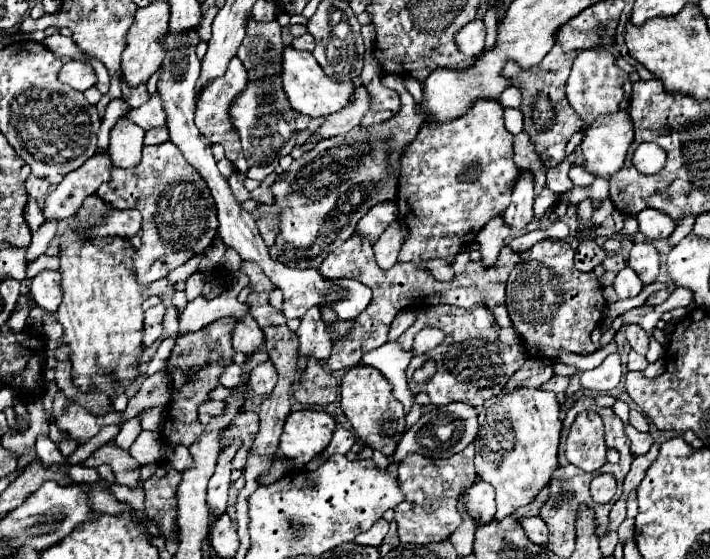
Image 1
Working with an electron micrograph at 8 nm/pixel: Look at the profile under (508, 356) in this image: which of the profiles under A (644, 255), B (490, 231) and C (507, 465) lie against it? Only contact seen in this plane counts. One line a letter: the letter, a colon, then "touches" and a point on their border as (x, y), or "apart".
A: apart
B: apart
C: touches (493, 396)

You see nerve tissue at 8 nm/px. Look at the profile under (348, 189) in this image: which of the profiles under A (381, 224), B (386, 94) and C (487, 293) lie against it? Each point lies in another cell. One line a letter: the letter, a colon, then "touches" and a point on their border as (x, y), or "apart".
A: touches (366, 212)
B: touches (391, 116)
C: touches (335, 250)

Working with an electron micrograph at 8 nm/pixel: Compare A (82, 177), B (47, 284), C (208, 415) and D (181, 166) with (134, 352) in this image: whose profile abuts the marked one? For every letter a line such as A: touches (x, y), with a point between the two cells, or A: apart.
A: touches (82, 203)
B: touches (60, 291)
C: apart
D: touches (135, 273)

